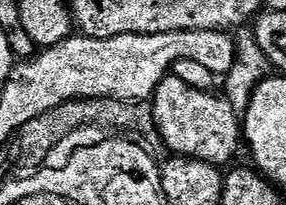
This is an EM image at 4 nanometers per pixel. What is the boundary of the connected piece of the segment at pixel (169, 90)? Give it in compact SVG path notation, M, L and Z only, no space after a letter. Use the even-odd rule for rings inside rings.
M167 76L155 88L152 97L155 124L158 125L163 144L171 155L198 158L213 166L225 167L225 162L238 150L240 144L240 114L232 108L225 96L197 90L184 80Z

